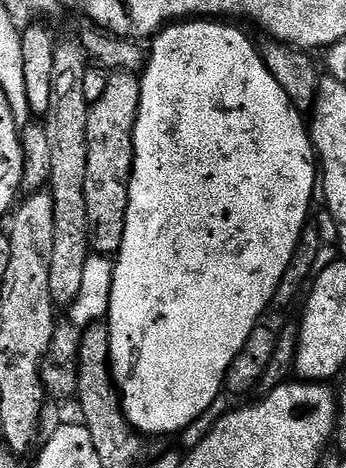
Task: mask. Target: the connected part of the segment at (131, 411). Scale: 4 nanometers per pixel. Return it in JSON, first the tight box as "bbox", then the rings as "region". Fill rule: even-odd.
{"bbox":[106,18,318,436],"region":[[[192,18],[187,22],[173,22],[163,29],[151,41],[152,52],[150,48],[150,57],[146,62],[146,69],[142,74],[140,81],[140,113],[136,119],[136,157],[132,163],[132,181],[128,187],[128,209],[126,210],[126,234],[124,241],[120,247],[118,255],[114,260],[114,282],[110,290],[110,306],[108,307],[108,315],[106,323],[108,325],[108,333],[110,334],[110,354],[112,355],[112,378],[117,388],[120,389],[120,403],[124,410],[124,417],[131,422],[133,428],[137,432],[148,436],[168,436],[171,432],[180,432],[183,428],[188,428],[216,399],[220,396],[220,391],[223,393],[226,388],[228,379],[228,371],[234,362],[234,358],[238,358],[238,354],[246,346],[246,342],[250,338],[250,334],[256,331],[260,320],[264,316],[264,311],[268,308],[268,303],[271,305],[276,299],[276,292],[280,288],[280,284],[284,281],[284,275],[292,266],[292,259],[296,253],[296,247],[300,244],[300,239],[304,233],[304,229],[309,227],[308,211],[312,208],[312,195],[317,195],[318,192],[318,157],[315,148],[312,147],[312,133],[306,120],[303,120],[301,109],[296,108],[292,104],[292,99],[286,94],[286,90],[282,86],[278,86],[278,78],[274,78],[274,74],[270,74],[268,67],[264,65],[264,57],[261,56],[257,41],[251,40],[246,33],[240,28],[235,28],[235,23],[221,22],[216,18]]]}

